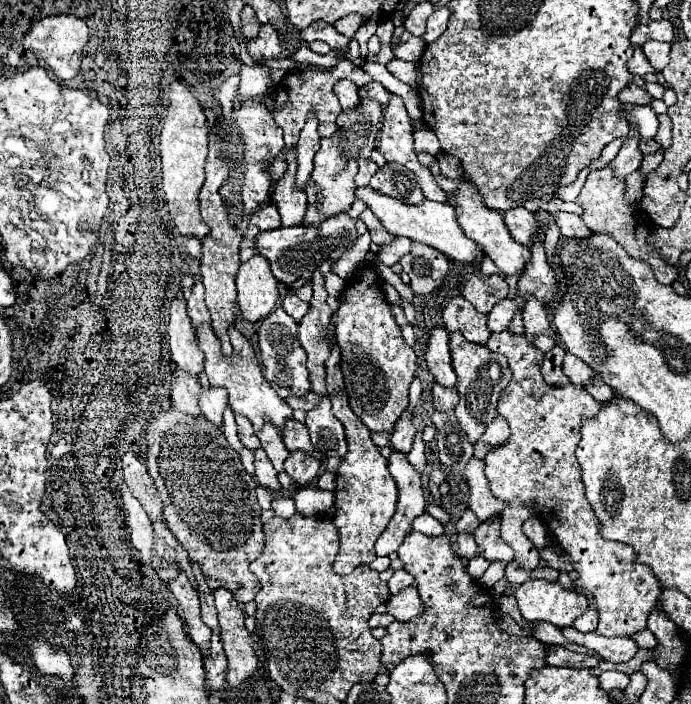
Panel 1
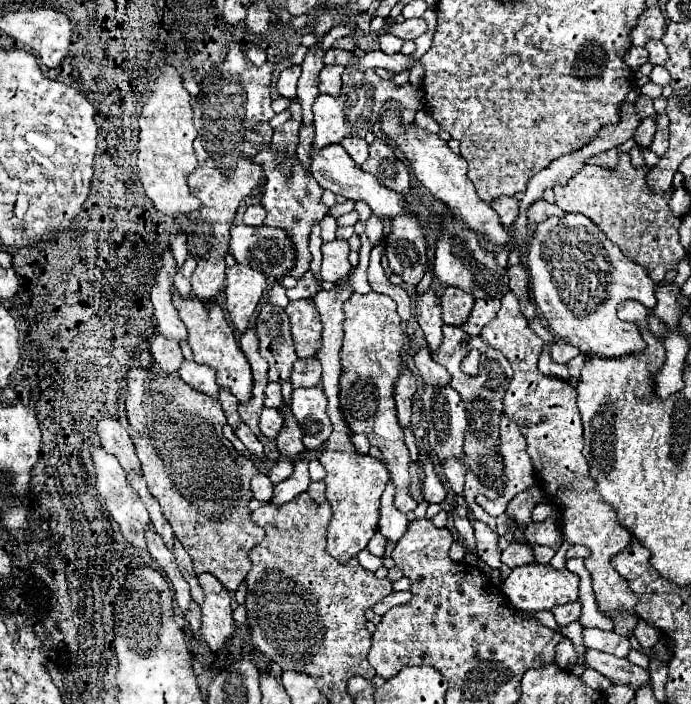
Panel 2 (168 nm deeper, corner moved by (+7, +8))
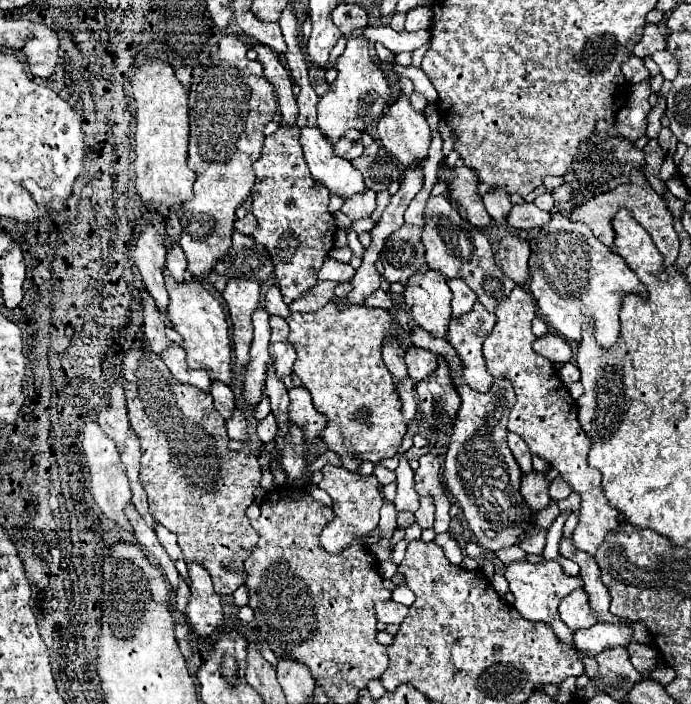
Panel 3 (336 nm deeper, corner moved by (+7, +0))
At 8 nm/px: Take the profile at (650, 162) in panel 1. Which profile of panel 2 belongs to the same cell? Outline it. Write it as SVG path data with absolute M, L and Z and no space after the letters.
M656 115L644 119L644 121L638 125L638 129L636 129L636 133L634 133L636 145L640 145L640 147L650 147L650 145L652 145L652 137L654 137L654 131L656 131L654 119L656 119Z

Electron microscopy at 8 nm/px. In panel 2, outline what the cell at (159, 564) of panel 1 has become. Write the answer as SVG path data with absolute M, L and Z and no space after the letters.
M94 447L94 471L98 471L98 499L102 499L102 503L106 503L106 507L110 507L110 515L114 515L114 519L138 519L138 523L140 523L140 529L142 529L142 533L145 533L145 529L147 529L150 524L152 524L151 527L153 528L153 530L156 531L156 529L154 529L154 523L152 523L152 517L150 517L150 511L148 511L148 509L150 509L150 501L152 501L154 497L150 494L147 485L145 484L146 481L142 476L141 463L140 463L140 473L135 473L135 472L126 473L126 471L124 471L124 467L122 467L122 465L120 465L120 463L118 463L118 461L116 461L116 459L112 457L112 455L108 455L108 453L106 453L106 451L102 449L102 447Z

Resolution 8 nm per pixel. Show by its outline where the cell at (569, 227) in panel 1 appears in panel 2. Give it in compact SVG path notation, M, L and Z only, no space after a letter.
M540 199L538 203L534 203L534 205L528 209L528 219L530 219L532 223L542 223L542 221L546 221L546 219L552 217L552 215L562 217L562 215L566 215L566 213L564 213L560 207L552 205L552 203L544 201L544 199Z

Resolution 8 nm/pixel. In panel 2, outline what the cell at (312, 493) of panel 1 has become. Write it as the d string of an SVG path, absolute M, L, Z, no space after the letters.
M280 459L280 461L274 463L274 467L268 471L268 477L270 477L270 481L272 481L274 485L278 485L280 481L288 479L288 477L292 475L292 471L294 471L294 463L292 463L290 459Z

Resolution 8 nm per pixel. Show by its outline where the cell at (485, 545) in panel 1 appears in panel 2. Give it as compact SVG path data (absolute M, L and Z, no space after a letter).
M506 415L500 417L500 443L498 443L498 455L502 459L502 473L500 477L484 475L484 483L492 485L496 479L502 481L502 493L496 501L490 501L486 497L480 497L480 507L488 515L502 515L506 511L508 501L530 489L534 485L534 469L530 463L530 457L526 455L526 439L520 435L520 429L514 421L510 421Z

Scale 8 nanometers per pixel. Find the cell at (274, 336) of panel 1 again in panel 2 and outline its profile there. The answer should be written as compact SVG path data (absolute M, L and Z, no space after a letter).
M266 303L256 317L256 333L260 339L260 355L270 365L268 379L276 381L276 383L288 381L292 375L292 363L296 361L296 351L294 351L294 341L292 341L292 333L290 333L290 321L288 321L288 315L284 313L284 309L276 307L272 303Z

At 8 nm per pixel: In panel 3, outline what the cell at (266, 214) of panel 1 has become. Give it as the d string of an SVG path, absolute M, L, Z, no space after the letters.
M248 213L246 217L242 217L242 219L236 219L236 221L234 221L234 229L236 229L236 231L240 231L240 233L244 233L244 235L252 235L254 227L256 227L256 219L254 219L254 215L252 215L252 213Z

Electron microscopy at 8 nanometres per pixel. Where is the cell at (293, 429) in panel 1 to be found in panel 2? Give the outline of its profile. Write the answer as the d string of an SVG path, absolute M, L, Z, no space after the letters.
M266 407L260 415L260 427L262 427L262 433L268 437L268 439L276 439L278 433L282 431L286 423L286 417L284 413L278 409L278 407Z

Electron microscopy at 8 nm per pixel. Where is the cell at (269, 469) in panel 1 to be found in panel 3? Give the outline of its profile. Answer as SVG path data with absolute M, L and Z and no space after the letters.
M234 409L232 417L226 419L228 437L238 439L238 441L246 441L246 429L248 429L248 423L246 423L246 417L244 417L242 409Z

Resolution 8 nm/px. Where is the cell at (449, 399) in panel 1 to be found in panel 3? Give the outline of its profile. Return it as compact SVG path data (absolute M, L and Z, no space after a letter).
M410 347L406 351L404 359L406 359L408 375L416 381L426 379L426 375L430 375L430 371L434 371L434 367L438 367L438 355L428 349L420 349L420 347Z

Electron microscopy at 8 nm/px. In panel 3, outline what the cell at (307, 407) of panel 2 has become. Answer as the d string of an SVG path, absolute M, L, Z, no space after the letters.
M292 387L288 391L288 397L290 397L290 405L288 405L290 421L302 427L308 441L314 441L316 437L320 437L320 431L326 425L326 419L312 405L310 391L306 387Z

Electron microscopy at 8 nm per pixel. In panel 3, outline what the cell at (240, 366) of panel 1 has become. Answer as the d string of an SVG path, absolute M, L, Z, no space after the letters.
M164 269L164 281L170 295L170 303L166 307L166 317L170 319L172 327L182 335L182 349L186 351L186 361L192 369L208 371L210 379L224 381L230 385L232 379L232 349L228 339L228 323L222 311L222 305L204 289L204 285L190 277L184 283L172 279L168 269Z

